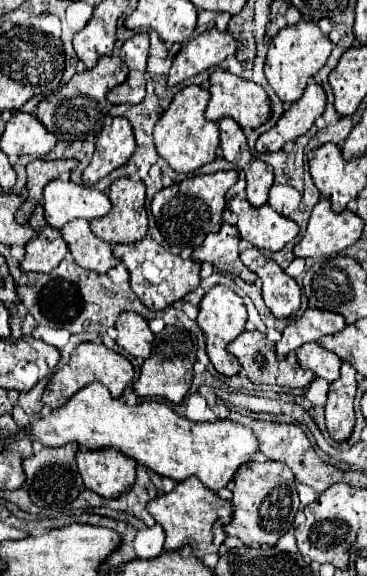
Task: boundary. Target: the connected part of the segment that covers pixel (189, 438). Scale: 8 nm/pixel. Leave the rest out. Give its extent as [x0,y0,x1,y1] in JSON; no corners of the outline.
[21,382,257,492]

